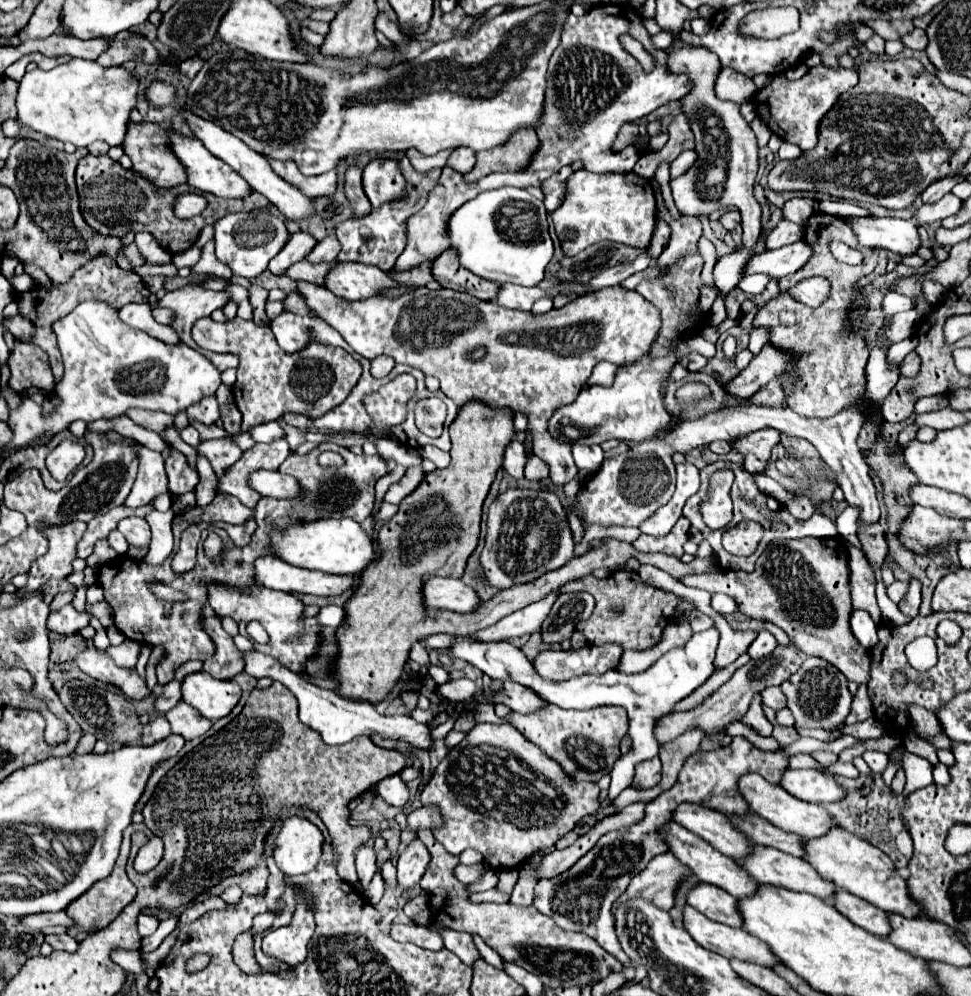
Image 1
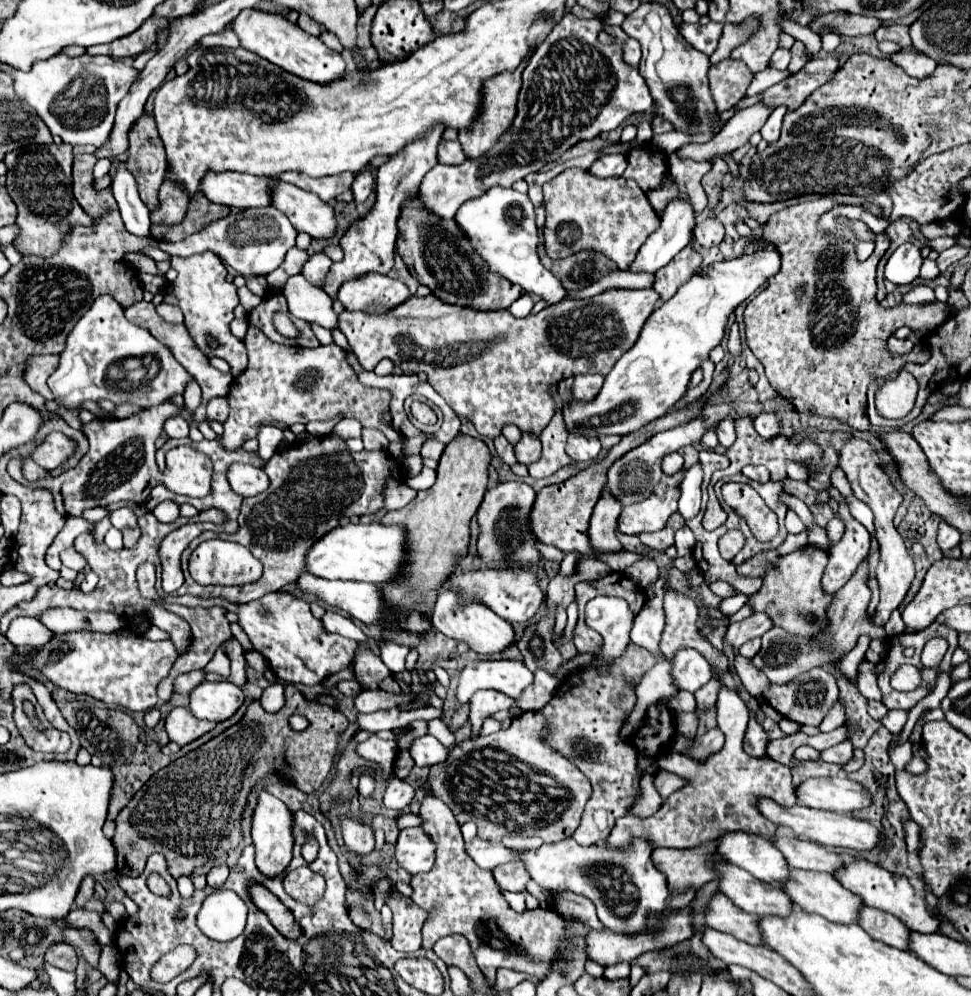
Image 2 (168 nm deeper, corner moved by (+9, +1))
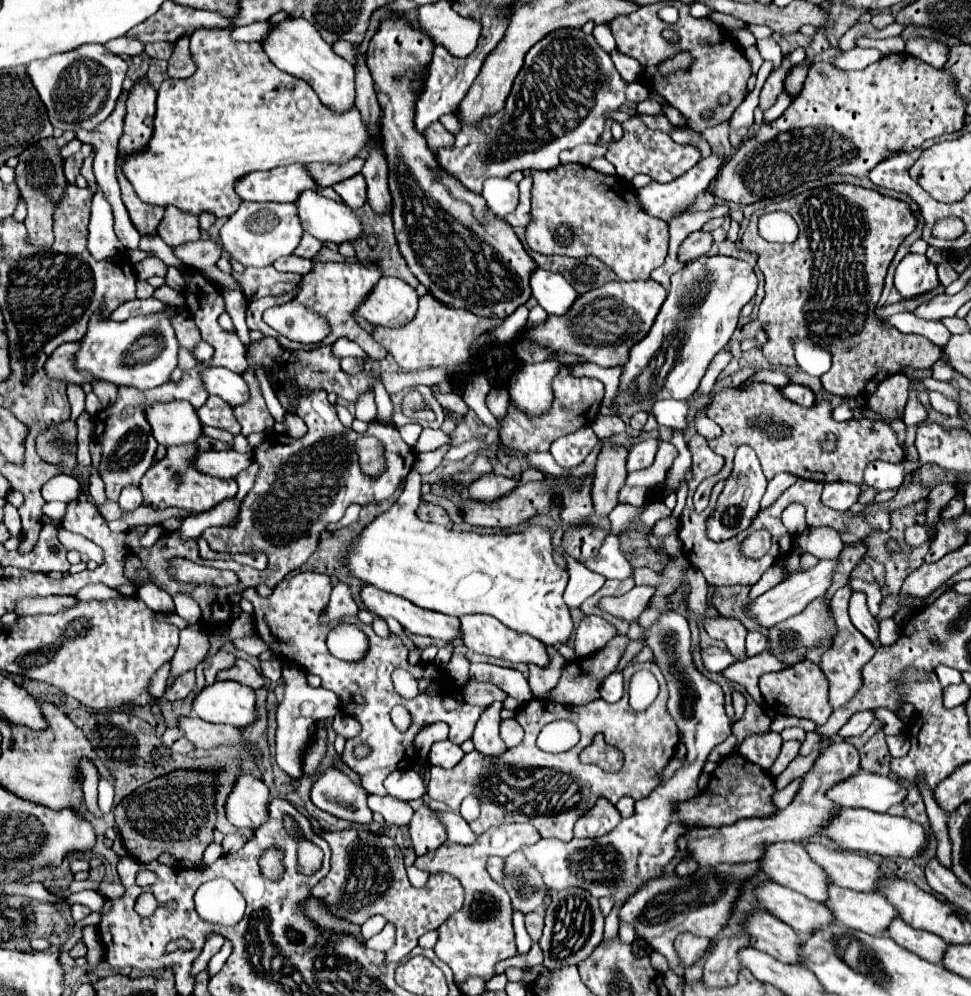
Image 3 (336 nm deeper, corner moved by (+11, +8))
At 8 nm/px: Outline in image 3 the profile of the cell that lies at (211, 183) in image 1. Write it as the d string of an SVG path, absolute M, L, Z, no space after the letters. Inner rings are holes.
M303 164L253 172L237 184L241 200L253 202L297 202L303 190L319 190L317 182Z

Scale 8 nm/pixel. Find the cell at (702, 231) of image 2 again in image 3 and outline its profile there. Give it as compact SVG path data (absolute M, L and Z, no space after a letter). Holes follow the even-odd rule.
M701 230L699 232L693 232L693 234L689 234L683 240L677 258L679 258L679 262L687 264L687 262L691 262L691 260L707 254L709 248L711 248L711 244L713 244L713 240L711 240L711 234L709 232L701 232Z

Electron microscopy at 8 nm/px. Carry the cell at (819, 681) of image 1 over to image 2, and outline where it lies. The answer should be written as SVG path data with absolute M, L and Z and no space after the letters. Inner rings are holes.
M813 667L811 671L805 671L797 675L793 681L785 685L771 685L769 691L765 691L765 699L771 707L775 707L783 717L799 723L799 725L821 725L833 703L837 703L839 689L835 677L825 667Z

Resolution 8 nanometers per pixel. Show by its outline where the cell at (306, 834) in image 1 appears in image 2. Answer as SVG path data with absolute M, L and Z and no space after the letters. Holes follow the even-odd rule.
M261 791L259 803L257 803L255 813L253 813L251 837L253 837L253 845L257 849L255 863L269 877L281 875L293 859L293 845L295 845L293 823L295 823L295 819L293 819L293 813L287 809L287 805L283 801L279 801L277 797L273 797L271 793Z

